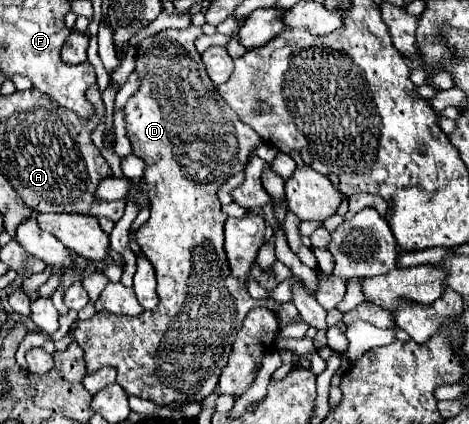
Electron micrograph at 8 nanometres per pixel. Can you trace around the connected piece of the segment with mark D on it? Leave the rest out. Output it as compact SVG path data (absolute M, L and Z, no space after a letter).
M201 27L165 29L143 39L137 49L135 65L135 71L141 77L141 87L125 105L127 137L135 155L145 161L143 181L149 185L151 197L151 217L135 233L135 241L155 267L161 311L143 311L137 317L99 311L91 319L79 321L73 333L75 341L85 349L87 371L113 365L117 367L117 383L129 395L151 399L159 405L171 405L173 401L205 401L219 383L231 343L245 315L253 307L265 307L265 299L251 299L247 287L229 275L229 265L225 263L223 253L223 223L227 215L221 213L221 203L217 199L221 183L243 171L251 151L257 149L263 139L237 117L213 87L205 65L201 63L201 55L195 49L195 39L201 33Z

